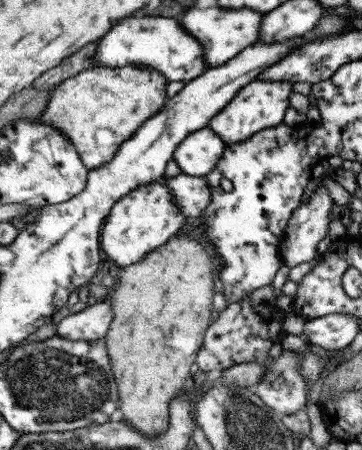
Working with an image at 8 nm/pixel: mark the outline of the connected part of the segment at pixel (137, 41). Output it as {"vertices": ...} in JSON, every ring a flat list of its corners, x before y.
{"vertices":[[160,16,126,17,114,25,99,41,92,67,126,67,126,65,140,65,156,69,160,75,166,77,167,82,190,82,207,70,205,48,200,41,196,41,180,23,178,19]]}

